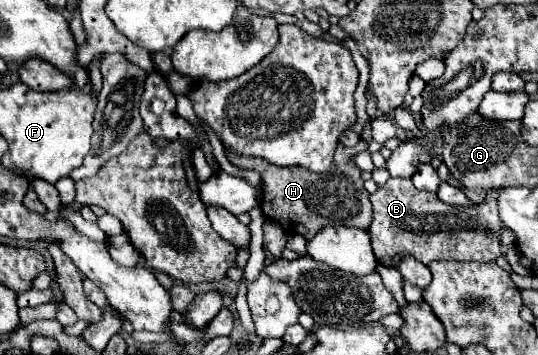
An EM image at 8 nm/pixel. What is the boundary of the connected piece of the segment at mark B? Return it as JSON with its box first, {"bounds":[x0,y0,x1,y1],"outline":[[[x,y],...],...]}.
{"bounds":[368,179,504,267],"outline":[[[388,179],[378,187],[372,201],[372,223],[368,233],[372,237],[374,257],[384,267],[396,267],[404,257],[414,257],[424,265],[432,261],[478,261],[490,263],[502,255],[500,235],[504,225],[496,209],[496,193],[500,189],[488,189],[484,201],[474,209],[442,203],[436,193],[418,191],[412,179]]]}

